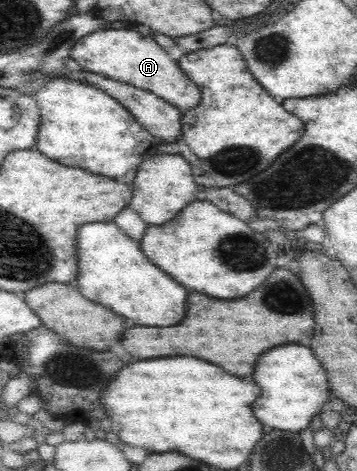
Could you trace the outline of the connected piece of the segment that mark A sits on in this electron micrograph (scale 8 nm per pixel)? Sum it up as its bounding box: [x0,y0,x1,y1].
[70,27,200,112]

